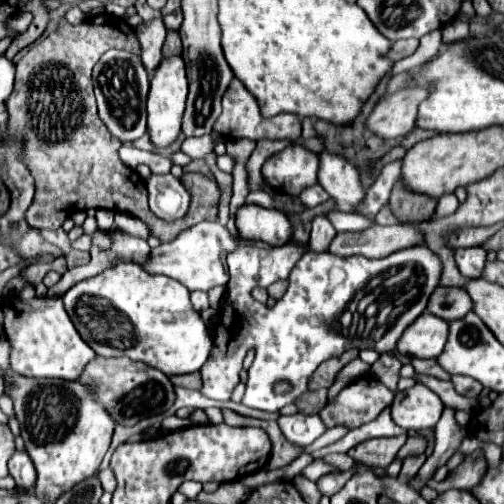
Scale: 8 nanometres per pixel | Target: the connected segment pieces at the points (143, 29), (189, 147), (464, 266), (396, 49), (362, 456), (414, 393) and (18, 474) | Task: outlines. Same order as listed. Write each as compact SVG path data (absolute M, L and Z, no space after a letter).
M156 18L156 20L150 20L150 22L136 26L136 34L142 44L144 68L148 70L148 74L154 74L156 66L160 66L160 60L162 60L160 50L162 50L164 38L166 38L166 26L160 18Z
M206 134L206 136L198 136L198 138L186 138L182 142L182 152L188 154L190 158L204 158L210 150L214 148L214 142L212 138Z
M482 246L476 248L456 248L454 250L454 260L460 270L460 274L468 280L480 278L484 262L486 262L486 250Z
M412 38L412 40L398 40L398 42L392 44L392 48L390 48L390 52L388 52L386 56L388 56L392 62L398 62L398 60L414 54L416 48L418 48L418 40L414 40L414 38Z
M406 434L394 438L372 438L354 446L350 454L356 462L362 462L366 466L386 468L396 458L396 452L404 446L404 442L406 442Z
M424 384L398 392L392 402L392 420L404 430L434 430L444 410L442 400Z
M16 450L12 454L12 458L8 460L8 470L10 470L10 476L16 480L16 486L22 492L32 492L32 490L24 490L24 488L34 486L34 482L36 482L36 470L26 452Z

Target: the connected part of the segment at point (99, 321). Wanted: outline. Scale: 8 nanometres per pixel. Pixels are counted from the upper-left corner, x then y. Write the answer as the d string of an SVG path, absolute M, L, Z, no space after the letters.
M116 264L74 284L62 300L78 334L98 356L128 356L168 376L196 372L210 356L212 338L190 304L188 288L162 274L150 276L140 264Z

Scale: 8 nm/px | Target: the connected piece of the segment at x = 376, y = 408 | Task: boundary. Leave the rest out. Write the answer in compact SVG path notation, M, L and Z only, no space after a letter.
M364 376L348 384L336 396L334 404L326 406L320 416L328 428L336 424L356 428L376 418L386 406L390 406L390 390L380 380Z

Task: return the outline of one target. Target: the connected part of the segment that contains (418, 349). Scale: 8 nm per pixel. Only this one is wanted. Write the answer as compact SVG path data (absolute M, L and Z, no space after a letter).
M424 312L408 330L404 330L398 352L412 358L438 358L448 340L448 322Z

